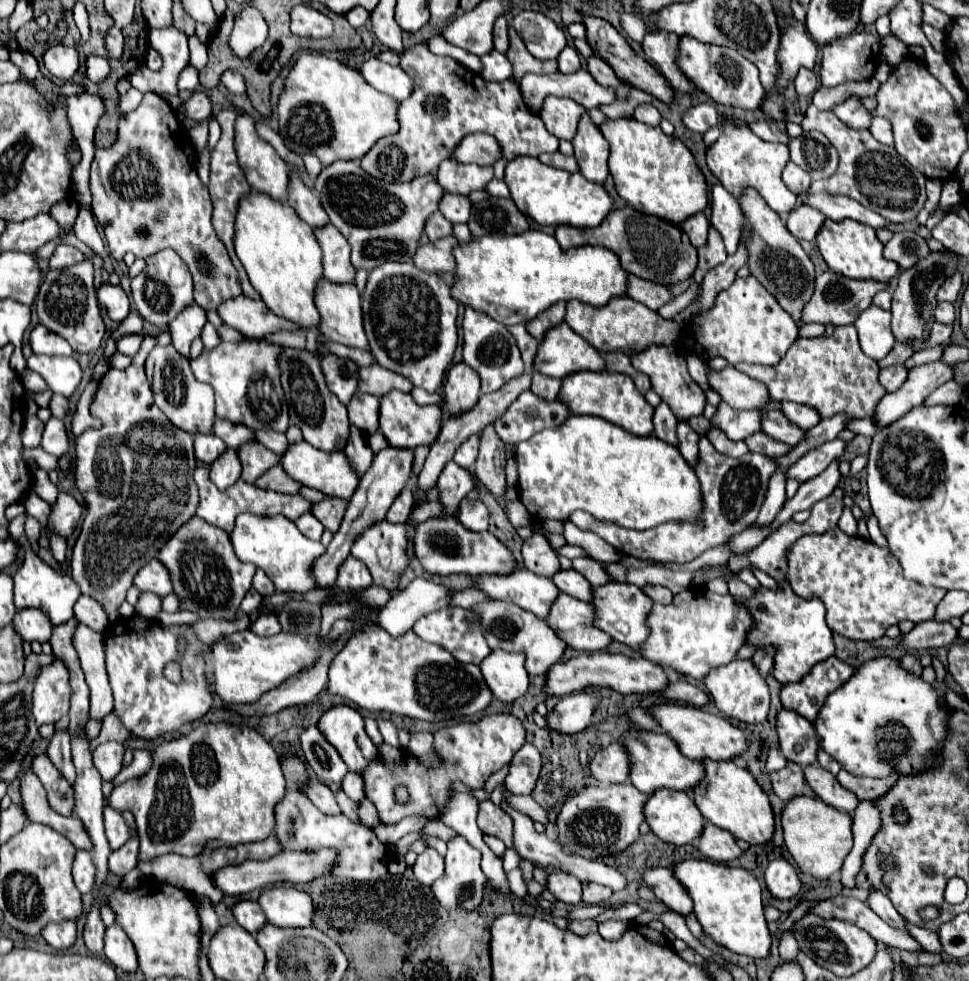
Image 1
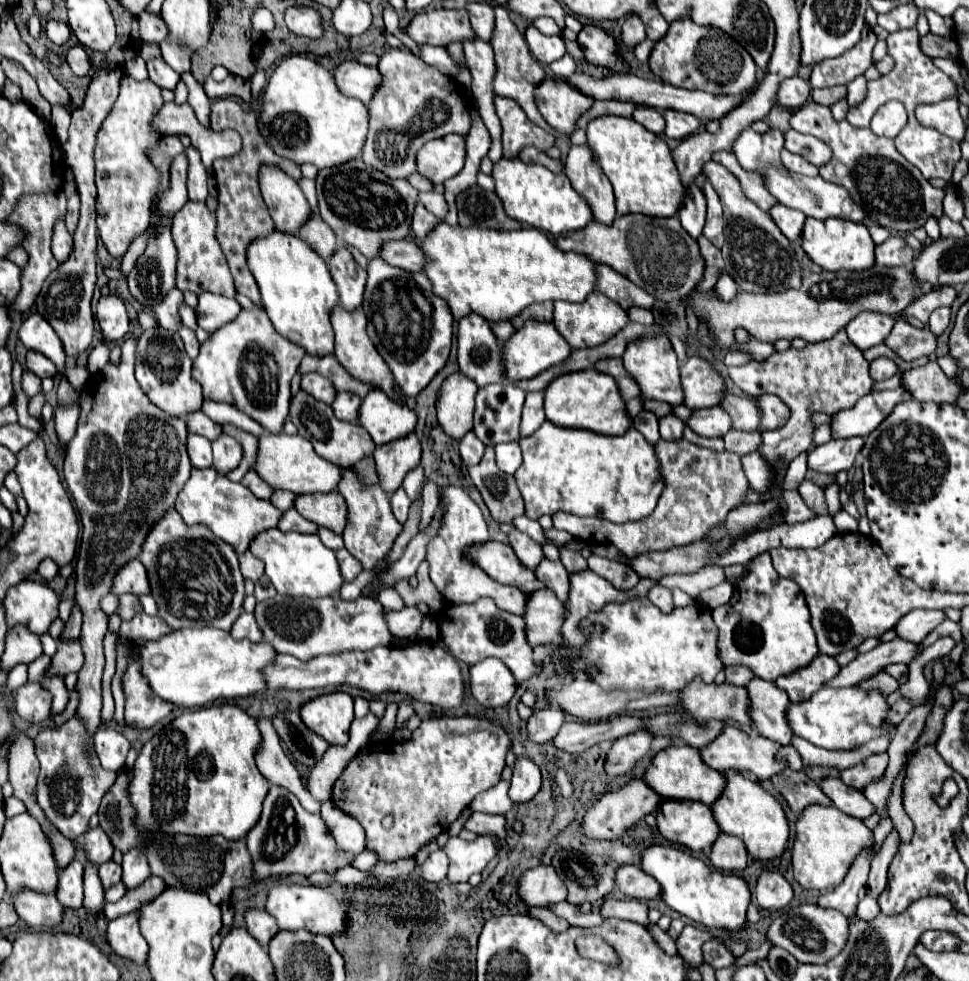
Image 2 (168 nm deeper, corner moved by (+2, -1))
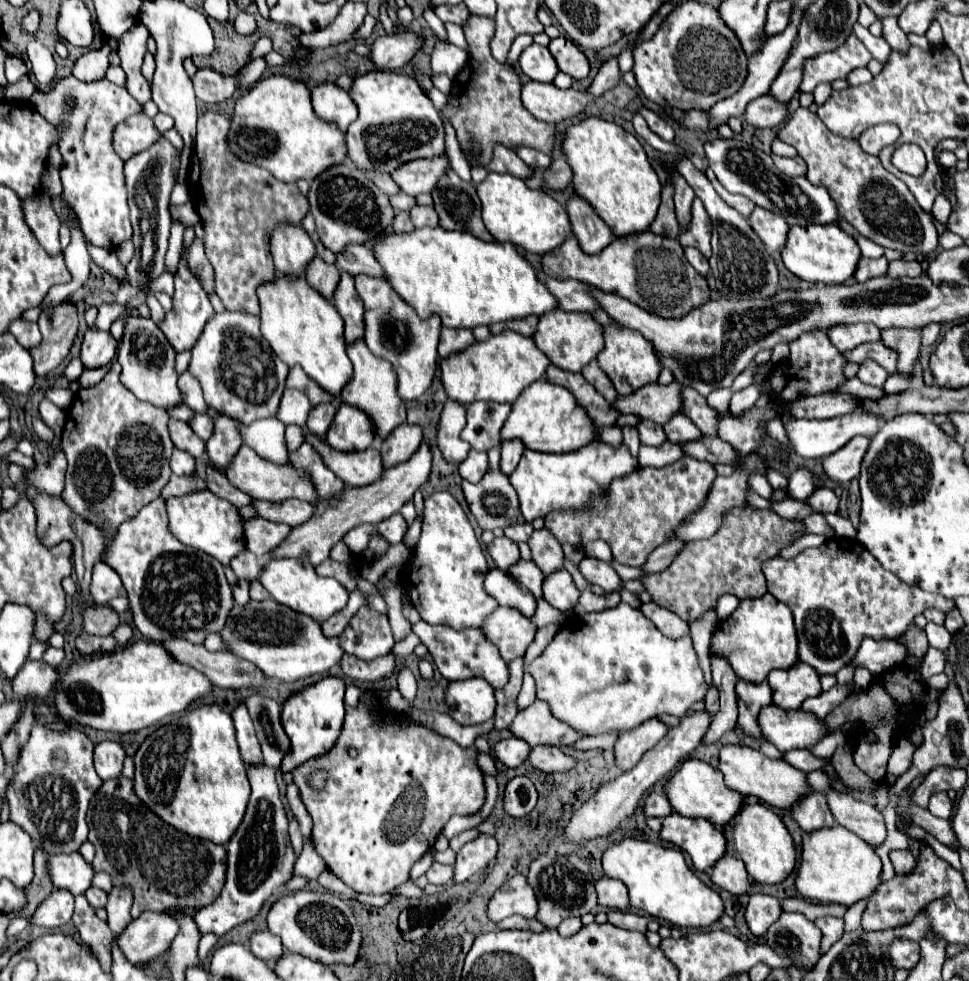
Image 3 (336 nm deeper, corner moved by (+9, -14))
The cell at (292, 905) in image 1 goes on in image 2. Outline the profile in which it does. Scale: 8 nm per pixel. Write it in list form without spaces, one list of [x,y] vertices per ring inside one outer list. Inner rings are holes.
[[[285,883],[275,885],[269,891],[265,911],[275,917],[279,929],[287,929],[287,931],[307,929],[311,933],[333,935],[341,931],[345,923],[343,905],[339,905],[339,901],[329,891],[325,891],[323,887],[315,887],[315,885],[285,885]]]

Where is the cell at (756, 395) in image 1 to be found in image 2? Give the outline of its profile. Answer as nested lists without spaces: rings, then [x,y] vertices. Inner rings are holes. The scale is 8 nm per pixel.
[[[691,357],[681,367],[681,385],[685,393],[685,405],[691,409],[715,407],[719,399],[727,395],[725,377],[715,365],[703,357]]]

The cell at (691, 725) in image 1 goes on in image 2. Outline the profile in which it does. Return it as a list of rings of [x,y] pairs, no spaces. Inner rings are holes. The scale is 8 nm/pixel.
[[[725,725],[723,731],[713,739],[711,745],[701,749],[701,759],[715,771],[727,771],[727,769],[735,769],[735,771],[751,771],[757,775],[757,779],[771,779],[771,775],[783,771],[787,765],[785,763],[777,763],[775,761],[775,753],[779,749],[777,741],[741,731],[735,725]]]

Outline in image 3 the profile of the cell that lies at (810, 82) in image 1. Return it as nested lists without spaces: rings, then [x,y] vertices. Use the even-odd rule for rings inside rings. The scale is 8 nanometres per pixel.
[[[760,96],[748,104],[744,112],[746,124],[754,128],[778,128],[788,116],[788,108],[776,102],[772,96]]]

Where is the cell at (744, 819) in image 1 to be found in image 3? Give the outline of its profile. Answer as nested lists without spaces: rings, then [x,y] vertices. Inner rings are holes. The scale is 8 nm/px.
[[[746,804],[734,818],[734,834],[726,832],[728,854],[748,866],[748,874],[760,884],[778,884],[788,878],[796,866],[796,846],[784,822],[764,804]]]

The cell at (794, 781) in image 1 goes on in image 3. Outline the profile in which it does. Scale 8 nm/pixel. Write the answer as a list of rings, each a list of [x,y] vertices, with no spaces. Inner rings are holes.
[[[816,792],[816,794],[810,794],[806,796],[804,800],[800,800],[794,810],[792,810],[792,816],[794,820],[800,824],[800,828],[804,832],[814,832],[814,830],[822,830],[822,828],[832,828],[836,822],[834,822],[834,816],[828,808],[828,802],[826,802],[826,794],[822,792]]]

